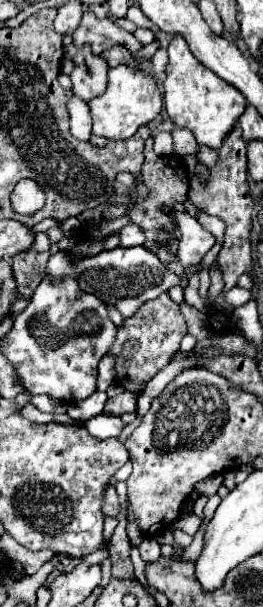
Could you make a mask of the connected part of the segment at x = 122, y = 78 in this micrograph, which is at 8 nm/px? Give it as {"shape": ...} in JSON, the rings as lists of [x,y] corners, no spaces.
{"shape":[[[130,65],[112,67],[108,73],[108,87],[100,97],[94,97],[90,103],[90,113],[94,119],[92,133],[106,137],[106,139],[128,139],[132,137],[142,125],[148,125],[156,119],[162,111],[162,93],[154,77],[146,75],[142,69]]]}

